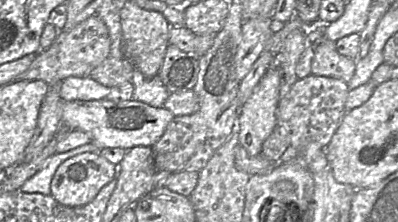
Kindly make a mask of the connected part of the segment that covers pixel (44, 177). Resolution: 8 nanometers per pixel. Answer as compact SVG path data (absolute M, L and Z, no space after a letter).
M89 143L64 153L55 153L21 186L20 190L24 193L41 193L43 195L50 195L51 181L56 170L65 160L82 153L99 153L100 151L101 149L96 147L96 145Z

